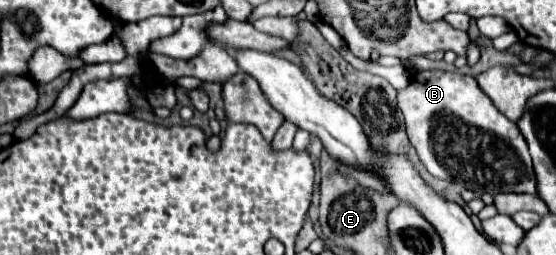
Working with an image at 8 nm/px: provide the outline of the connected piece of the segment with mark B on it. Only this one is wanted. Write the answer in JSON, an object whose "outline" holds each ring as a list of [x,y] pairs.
{"outline":[[[418,71],[410,85],[398,91],[398,105],[404,113],[408,139],[414,145],[420,161],[424,167],[438,179],[456,181],[462,187],[474,193],[536,193],[538,181],[534,177],[534,167],[530,161],[528,145],[516,127],[514,121],[504,117],[492,101],[484,95],[478,87],[476,79],[466,73],[452,73],[452,71]]]}

